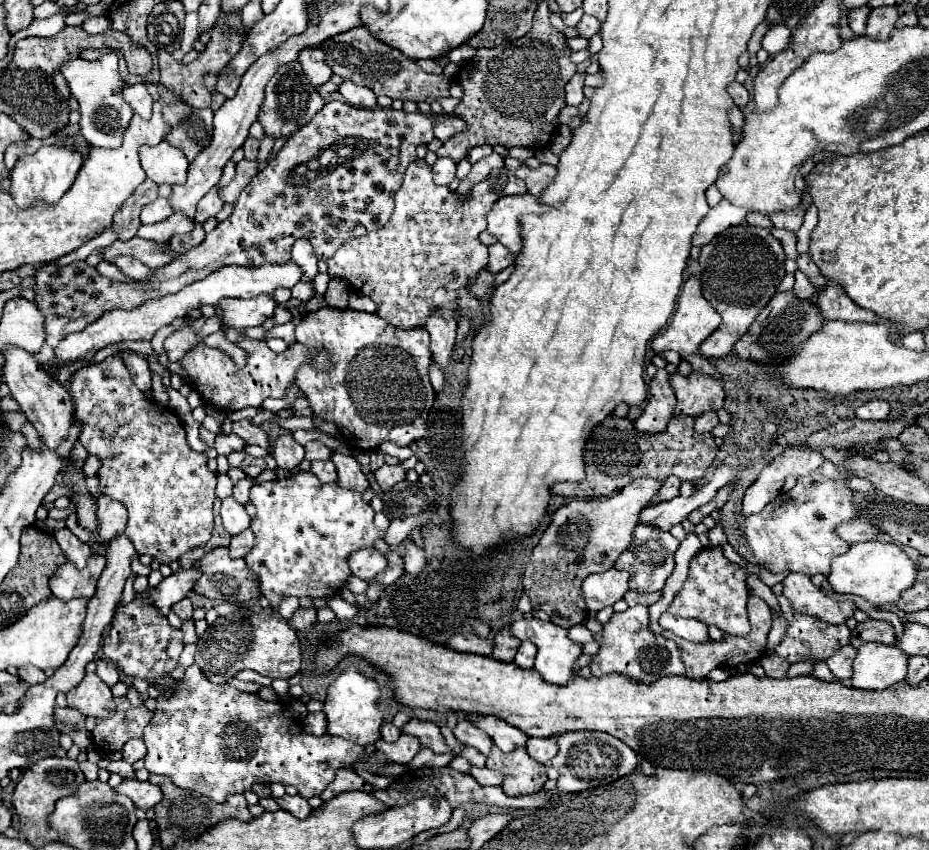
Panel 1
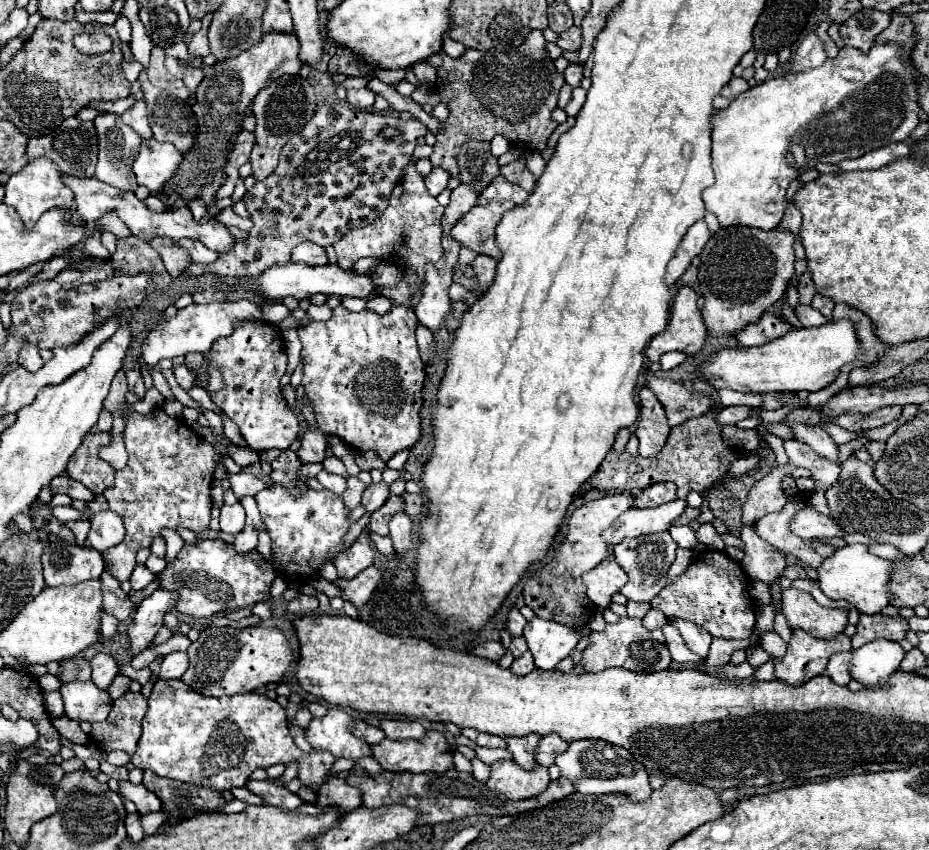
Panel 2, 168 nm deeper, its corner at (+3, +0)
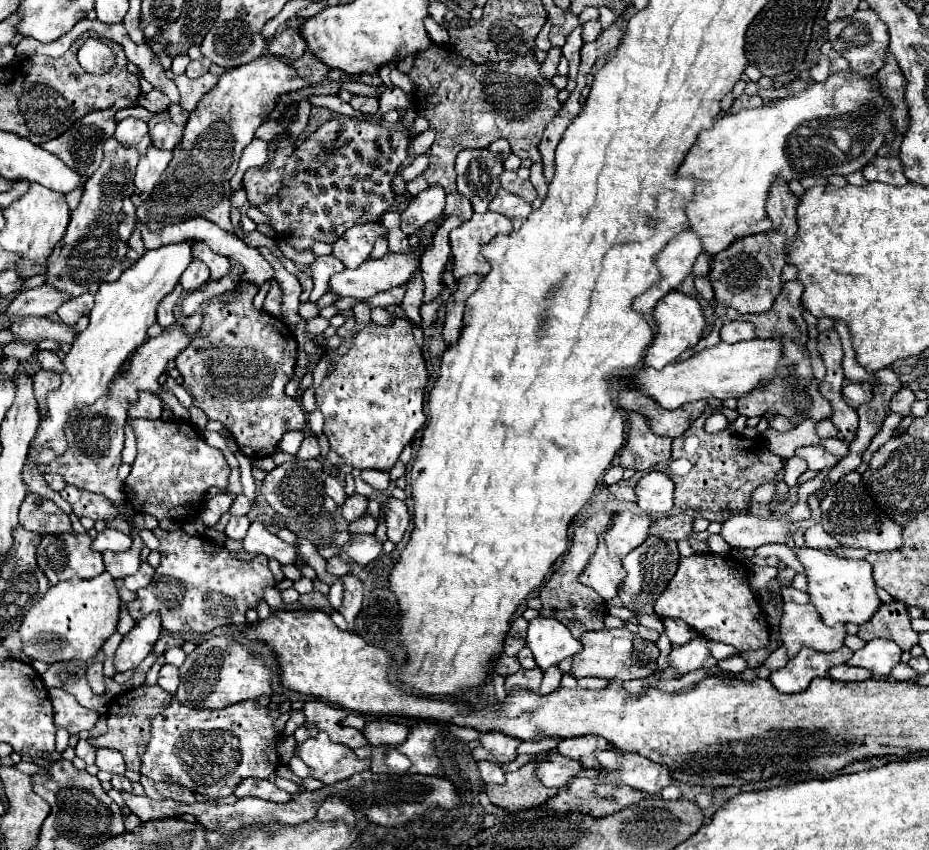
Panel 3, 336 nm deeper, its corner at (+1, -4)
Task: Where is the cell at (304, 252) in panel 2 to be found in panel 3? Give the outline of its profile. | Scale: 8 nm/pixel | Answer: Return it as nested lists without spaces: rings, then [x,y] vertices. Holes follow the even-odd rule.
[[[328,255],[328,257],[318,257],[312,265],[310,265],[310,273],[314,279],[314,289],[310,293],[310,301],[318,301],[326,291],[328,291],[328,281],[334,273],[340,273],[344,269],[342,261],[338,261],[336,257]]]

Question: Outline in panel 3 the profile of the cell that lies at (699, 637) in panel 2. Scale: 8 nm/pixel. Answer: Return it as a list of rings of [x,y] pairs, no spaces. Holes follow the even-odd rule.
[[[698,637],[686,645],[674,647],[670,653],[670,665],[676,675],[686,675],[696,669],[716,667],[716,659],[710,655],[710,651],[706,647],[706,639]]]

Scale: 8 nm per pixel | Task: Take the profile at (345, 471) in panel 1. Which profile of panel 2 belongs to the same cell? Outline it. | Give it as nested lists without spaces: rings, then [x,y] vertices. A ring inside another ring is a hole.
[[[352,475],[346,477],[346,483],[348,485],[346,485],[346,491],[342,493],[342,499],[348,505],[348,509],[354,509],[356,505],[360,505],[360,499],[362,499],[362,493],[364,493],[366,485],[358,477],[352,477]]]

